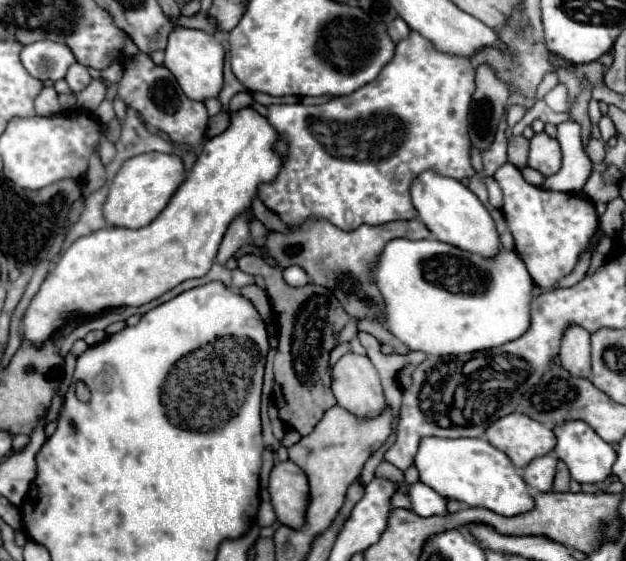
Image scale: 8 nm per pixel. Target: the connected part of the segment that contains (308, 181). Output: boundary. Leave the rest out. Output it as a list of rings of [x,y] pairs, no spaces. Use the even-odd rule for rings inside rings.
[[[417,31],[397,43],[395,57],[381,69],[379,77],[351,95],[335,97],[323,105],[267,105],[267,121],[287,141],[283,167],[275,181],[259,185],[259,199],[275,211],[289,227],[305,219],[327,219],[343,231],[359,225],[383,225],[389,221],[407,221],[417,217],[411,203],[413,179],[431,169],[443,177],[459,181],[474,175],[469,163],[467,113],[475,91],[475,69],[465,57],[437,53]]]

